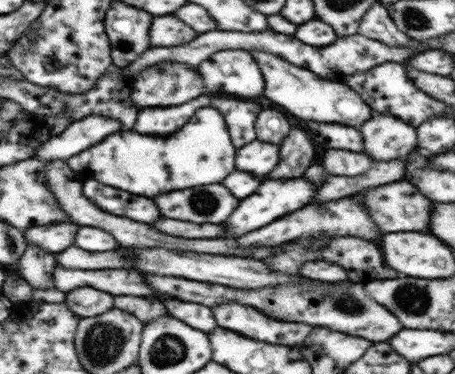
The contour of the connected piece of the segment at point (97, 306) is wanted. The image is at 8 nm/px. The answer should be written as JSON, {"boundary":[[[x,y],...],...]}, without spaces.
{"boundary":[[[78,288],[66,293],[65,303],[81,318],[98,316],[115,308],[115,298],[94,288]]]}

